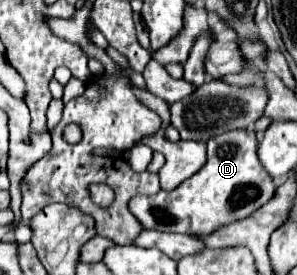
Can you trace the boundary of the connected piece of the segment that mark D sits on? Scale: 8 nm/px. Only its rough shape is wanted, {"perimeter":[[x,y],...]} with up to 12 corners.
{"perimeter":[[253,130],[207,142],[171,192],[135,196],[143,228],[205,236],[275,194]]}

